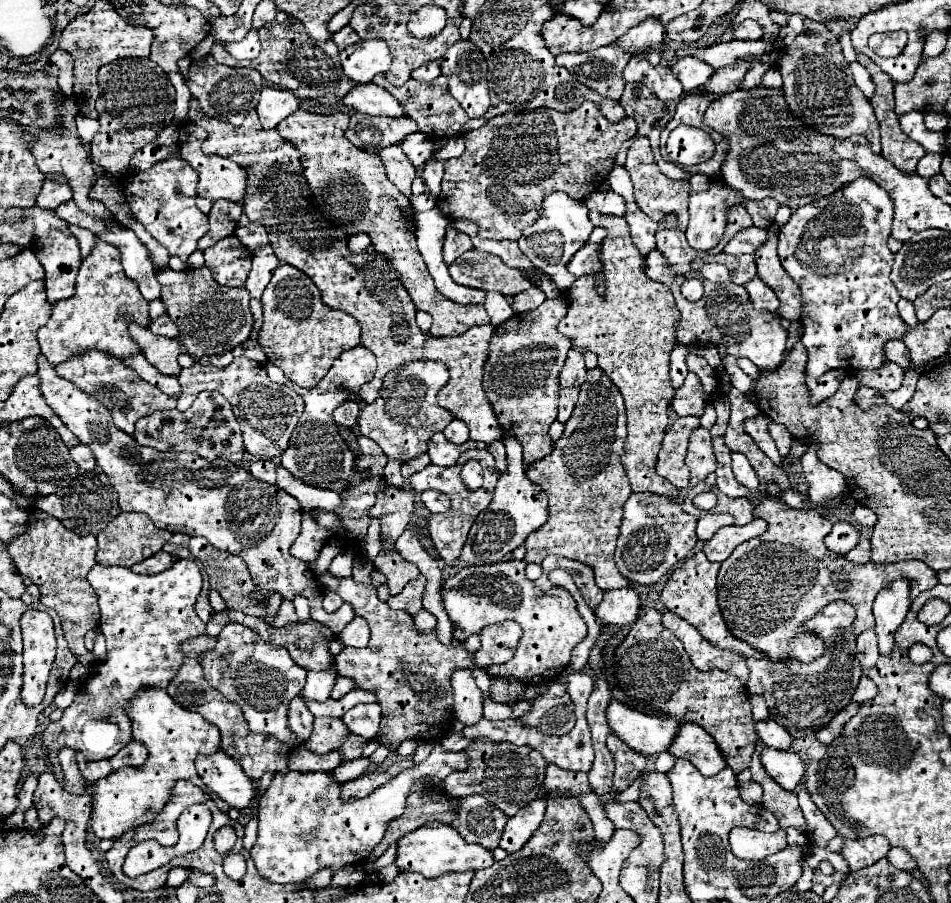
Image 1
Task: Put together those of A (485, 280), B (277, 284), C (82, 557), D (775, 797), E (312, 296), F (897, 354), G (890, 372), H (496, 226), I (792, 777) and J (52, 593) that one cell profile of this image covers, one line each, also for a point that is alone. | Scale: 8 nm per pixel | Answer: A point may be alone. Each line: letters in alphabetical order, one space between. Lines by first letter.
A
B E
C J
D
F
G
H
I

